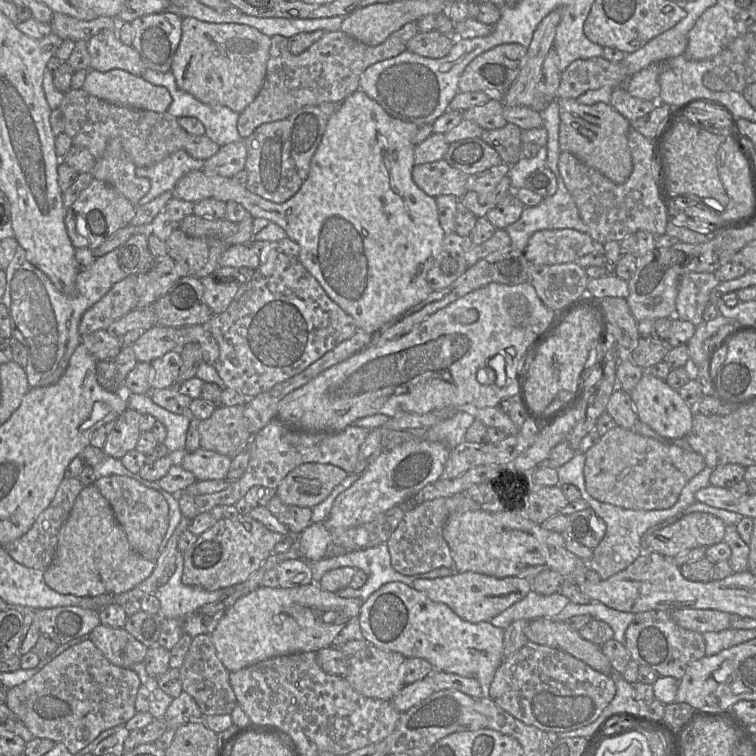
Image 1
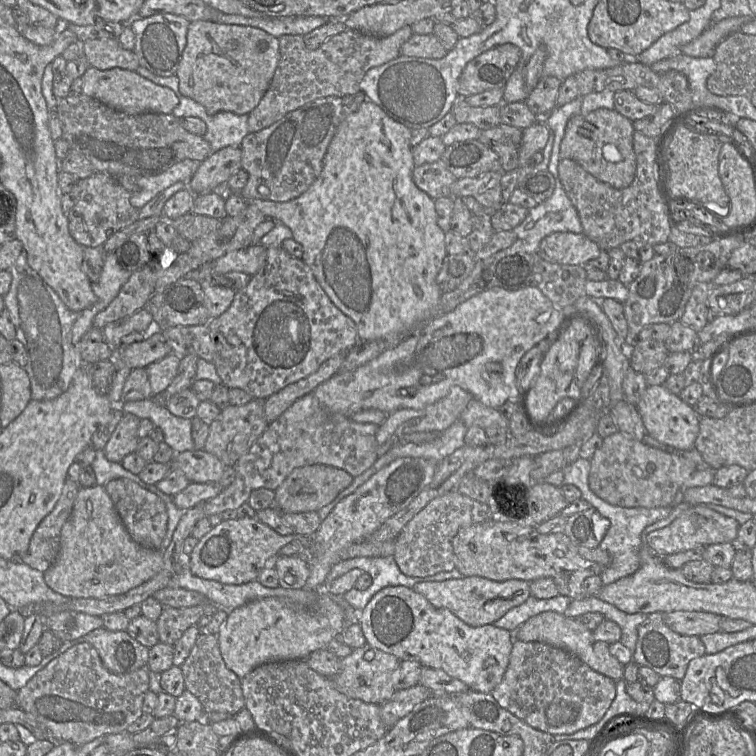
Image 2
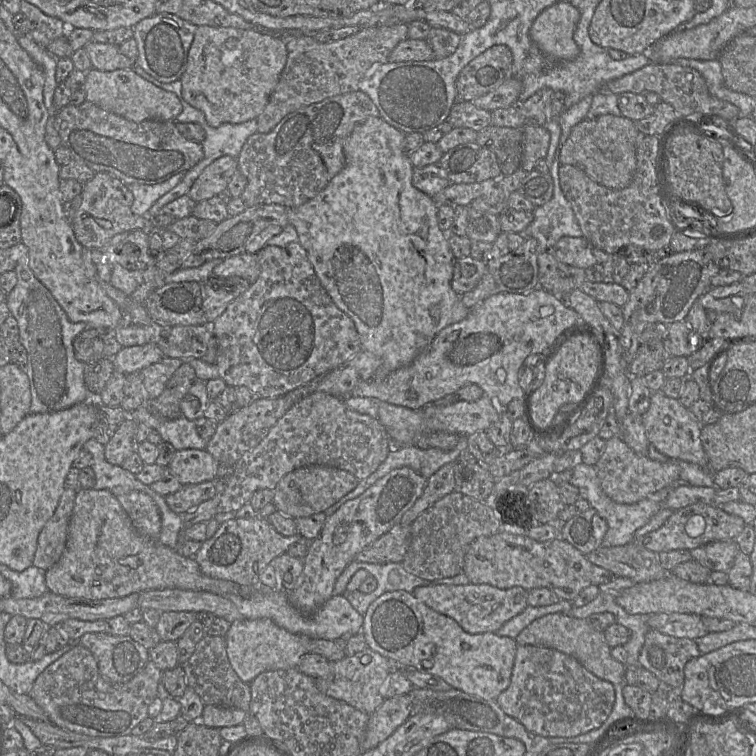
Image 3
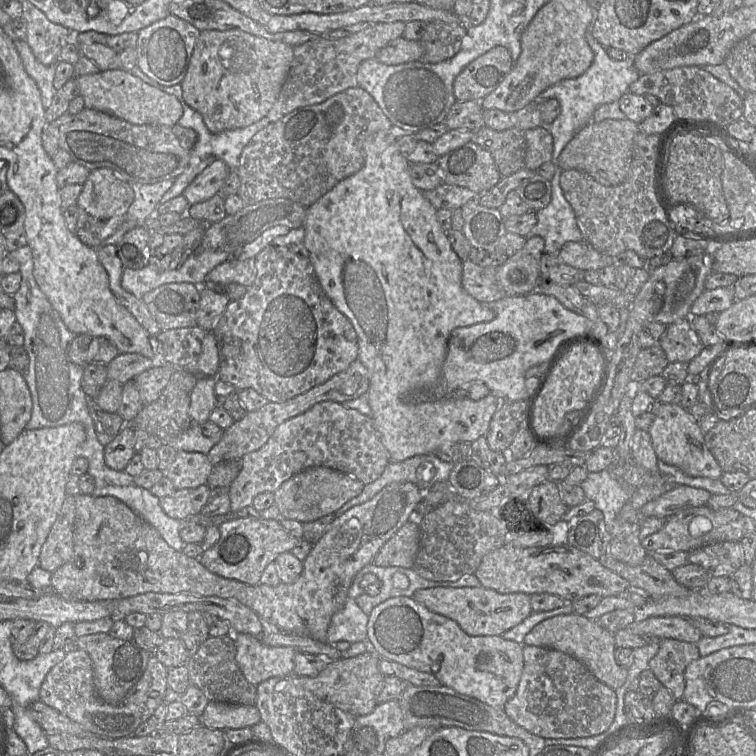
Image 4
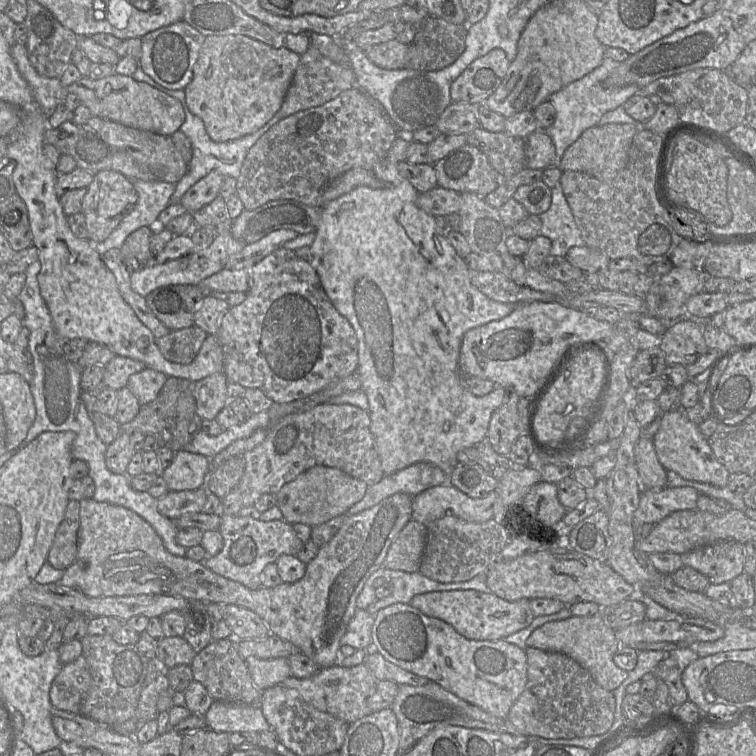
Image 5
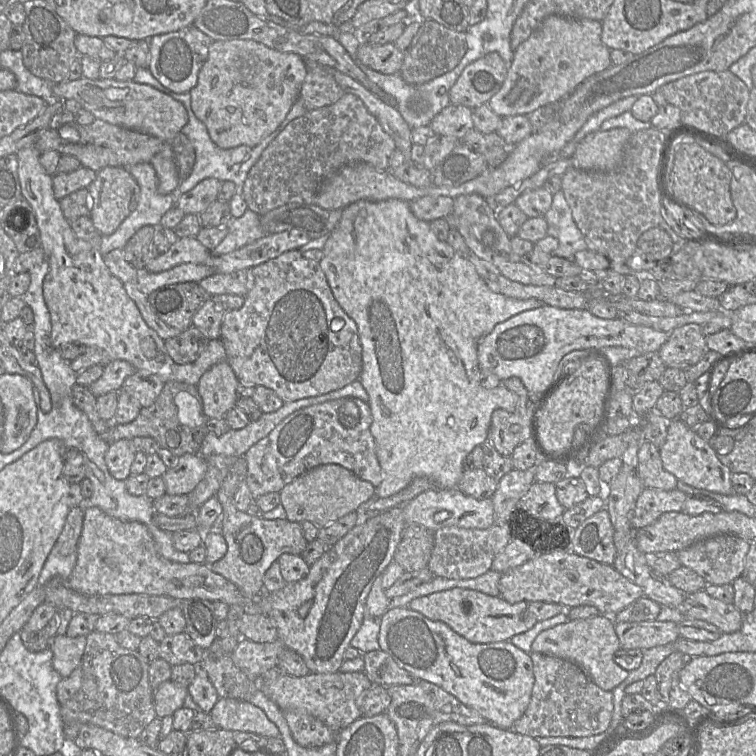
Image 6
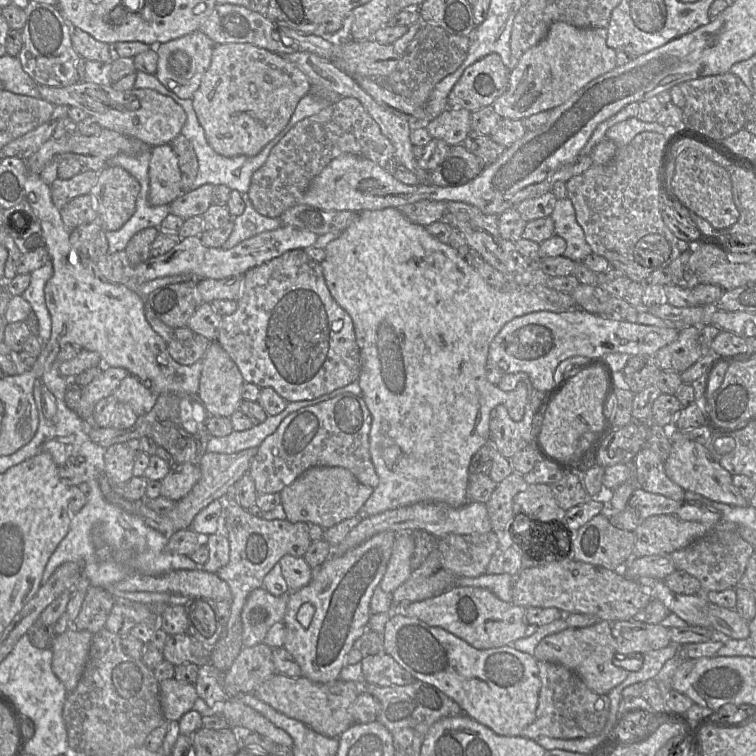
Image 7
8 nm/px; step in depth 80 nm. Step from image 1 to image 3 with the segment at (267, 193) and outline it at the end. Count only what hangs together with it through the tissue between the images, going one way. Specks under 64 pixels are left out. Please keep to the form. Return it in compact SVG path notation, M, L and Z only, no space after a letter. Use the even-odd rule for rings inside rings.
M357 90L327 98L302 107L285 116L270 132L250 136L238 157L239 171L247 178L247 185L240 196L247 207L259 204L280 204L296 208L317 196L344 168L344 144L356 126L370 117L380 116L370 97Z

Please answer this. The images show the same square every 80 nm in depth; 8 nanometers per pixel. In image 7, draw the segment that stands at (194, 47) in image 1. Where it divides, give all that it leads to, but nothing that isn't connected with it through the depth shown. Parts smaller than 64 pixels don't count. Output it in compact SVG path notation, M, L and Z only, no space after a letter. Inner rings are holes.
M225 43L215 45L212 52L212 59L209 68L204 73L199 88L191 98L197 119L204 129L207 142L212 149L225 157L235 156L255 156L273 140L289 123L299 101L309 93L311 83L308 77L300 71L294 64L287 61L282 55L273 53L263 48L259 48L249 43Z

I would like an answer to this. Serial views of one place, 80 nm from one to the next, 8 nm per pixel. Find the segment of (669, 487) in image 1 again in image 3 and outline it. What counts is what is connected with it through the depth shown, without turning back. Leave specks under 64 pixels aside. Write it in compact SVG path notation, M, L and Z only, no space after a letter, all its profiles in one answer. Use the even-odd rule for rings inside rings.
M621 436L606 441L604 453L595 467L602 491L620 504L636 503L680 479L679 467L676 464L655 461L647 455L636 453Z

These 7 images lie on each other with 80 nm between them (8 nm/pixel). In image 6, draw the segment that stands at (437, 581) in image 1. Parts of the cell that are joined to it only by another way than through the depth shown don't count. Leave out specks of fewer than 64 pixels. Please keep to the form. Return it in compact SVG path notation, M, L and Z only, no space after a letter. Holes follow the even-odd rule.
M461 588L416 598L407 607L432 621L444 622L457 634L475 644L508 641L514 635L530 630L538 622L530 613L528 602L510 604L500 596Z

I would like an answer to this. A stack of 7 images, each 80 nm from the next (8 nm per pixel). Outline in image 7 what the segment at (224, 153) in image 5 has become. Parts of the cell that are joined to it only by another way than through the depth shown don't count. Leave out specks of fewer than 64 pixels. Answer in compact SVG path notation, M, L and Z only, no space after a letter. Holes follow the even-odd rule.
M136 71L136 79L134 82L134 88L148 88L157 91L158 93L172 98L176 103L178 103L186 113L186 121L181 129L181 133L185 136L193 146L195 154L198 160L198 173L191 185L191 189L196 189L204 184L211 184L213 186L226 185L231 190L238 190L242 195L246 196L253 174L266 162L269 153L272 148L288 133L290 129L283 129L273 140L271 140L264 149L255 156L235 156L235 157L225 157L216 153L212 147L207 142L204 129L200 125L196 113L193 108L193 103L191 99L182 99L178 97L175 93L167 89L155 75L147 74L142 71Z

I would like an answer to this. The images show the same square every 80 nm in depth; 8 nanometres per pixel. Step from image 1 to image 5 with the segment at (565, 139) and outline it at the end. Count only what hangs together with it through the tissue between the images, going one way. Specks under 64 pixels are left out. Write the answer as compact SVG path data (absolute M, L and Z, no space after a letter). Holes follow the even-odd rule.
M620 123L588 128L567 148L557 167L561 171L580 171L601 181L611 181L625 168L629 148L638 130L639 127L636 125Z

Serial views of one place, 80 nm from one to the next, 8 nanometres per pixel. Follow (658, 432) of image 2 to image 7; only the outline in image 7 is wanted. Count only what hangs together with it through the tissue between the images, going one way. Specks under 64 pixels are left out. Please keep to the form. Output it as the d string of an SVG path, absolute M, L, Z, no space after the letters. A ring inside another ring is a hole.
M674 439L671 452L664 461L666 475L683 490L694 492L711 501L731 506L747 506L746 500L732 482L732 475L711 455L706 446L688 439Z

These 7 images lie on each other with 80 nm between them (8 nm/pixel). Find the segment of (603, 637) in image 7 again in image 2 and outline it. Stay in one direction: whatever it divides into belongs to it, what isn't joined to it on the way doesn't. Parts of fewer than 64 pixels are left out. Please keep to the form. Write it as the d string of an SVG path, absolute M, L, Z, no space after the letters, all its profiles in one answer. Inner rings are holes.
M553 611L542 612L529 618L515 631L515 639L523 642L540 642L562 649L576 655L594 671L607 676L614 681L624 678L624 666L609 652L609 645L597 640L591 630L578 619Z

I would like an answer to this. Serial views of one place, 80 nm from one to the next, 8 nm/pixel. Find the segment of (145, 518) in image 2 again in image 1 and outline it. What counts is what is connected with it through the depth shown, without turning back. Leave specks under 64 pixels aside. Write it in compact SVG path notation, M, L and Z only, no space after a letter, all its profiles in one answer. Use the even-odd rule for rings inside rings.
M110 475L96 479L93 484L109 502L131 547L142 557L156 561L169 526L169 505L163 495L128 476Z

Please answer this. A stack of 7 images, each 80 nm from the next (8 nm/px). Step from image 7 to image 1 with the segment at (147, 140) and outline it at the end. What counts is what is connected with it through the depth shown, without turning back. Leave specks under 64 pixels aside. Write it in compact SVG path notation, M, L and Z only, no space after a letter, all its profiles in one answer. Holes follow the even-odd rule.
M121 69L107 72L89 70L82 89L115 105L154 112L168 111L172 102L165 87L154 85L141 76Z

